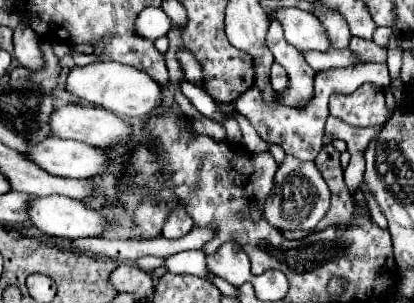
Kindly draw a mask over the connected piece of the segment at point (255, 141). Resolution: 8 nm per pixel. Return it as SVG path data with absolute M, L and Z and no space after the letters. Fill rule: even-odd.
M232 109L230 113L234 113L234 119L238 121L238 125L240 125L240 129L242 129L242 145L244 145L248 151L266 151L266 149L268 149L268 147L266 147L266 141L262 141L262 137L258 137L258 133L254 133L252 123L246 123L244 117L242 117L236 109Z

